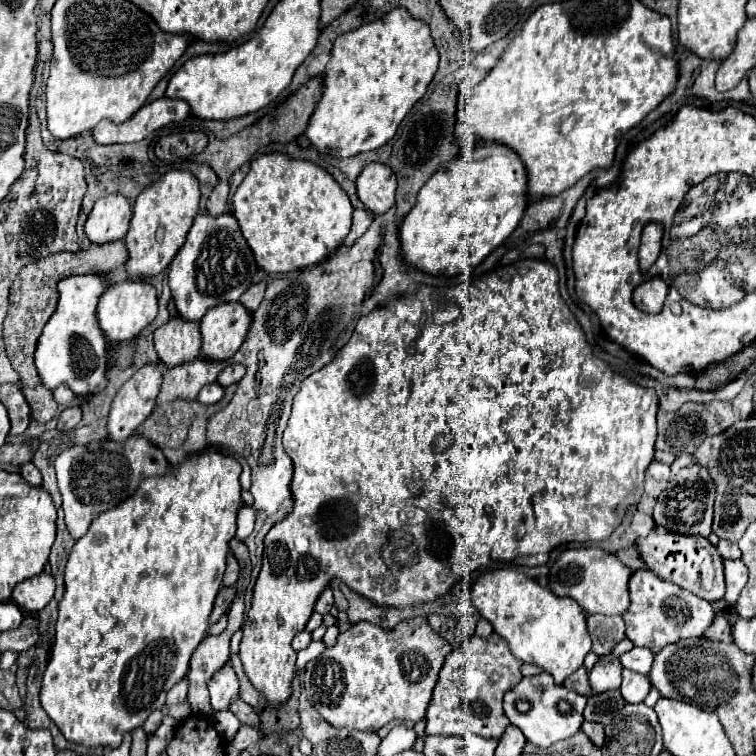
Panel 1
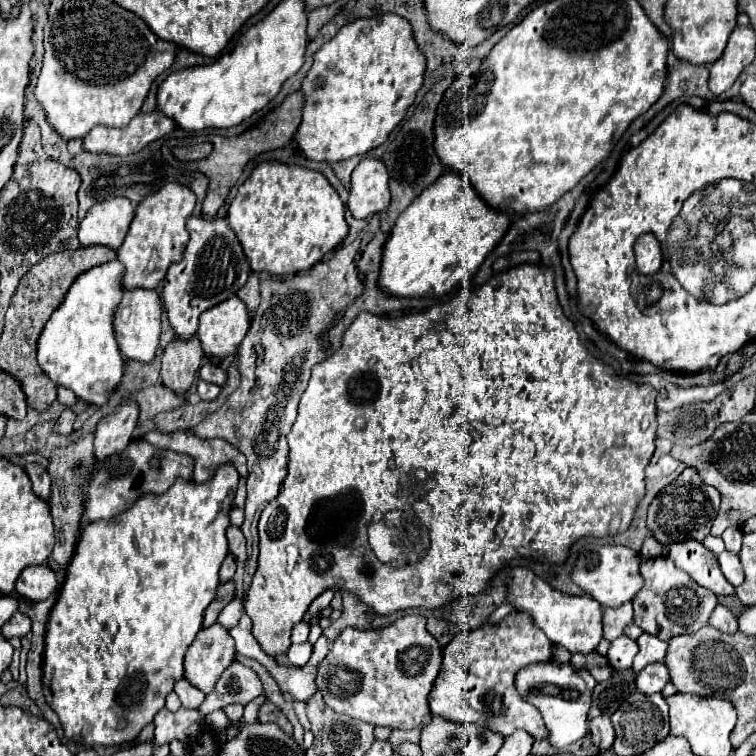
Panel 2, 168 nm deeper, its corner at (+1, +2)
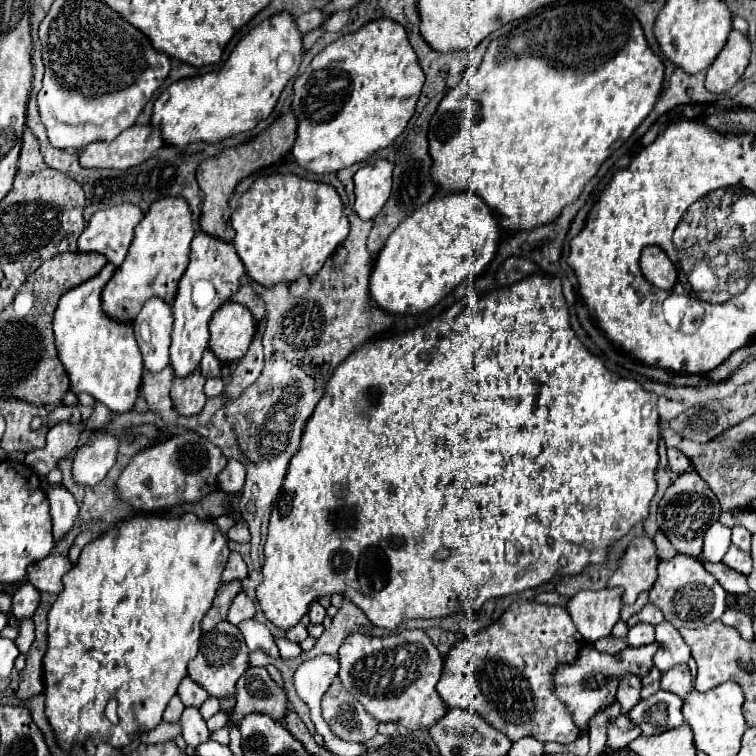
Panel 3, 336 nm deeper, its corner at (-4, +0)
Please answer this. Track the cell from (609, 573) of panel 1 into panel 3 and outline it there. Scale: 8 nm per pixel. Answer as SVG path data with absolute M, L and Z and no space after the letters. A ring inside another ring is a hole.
M637 537L631 541L619 569L611 575L611 587L625 587L623 603L631 605L637 601L641 591L649 591L657 581L657 549L651 537Z

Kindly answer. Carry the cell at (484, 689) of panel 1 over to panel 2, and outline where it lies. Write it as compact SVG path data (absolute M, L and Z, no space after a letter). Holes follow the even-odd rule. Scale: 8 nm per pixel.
M508 613L498 625L484 623L480 629L460 633L444 647L442 669L428 697L430 711L434 717L482 725L504 737L516 729L524 729L534 739L544 739L546 727L542 725L542 717L538 717L538 709L514 693L514 675L530 663L550 661L550 655L550 641L538 629L534 631L522 613Z

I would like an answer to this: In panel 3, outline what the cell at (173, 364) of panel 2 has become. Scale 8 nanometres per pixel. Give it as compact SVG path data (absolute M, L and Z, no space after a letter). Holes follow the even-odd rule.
M195 369L187 379L175 379L173 389L171 389L171 399L179 415L191 417L199 415L207 397L203 393L205 377L201 375L199 369Z

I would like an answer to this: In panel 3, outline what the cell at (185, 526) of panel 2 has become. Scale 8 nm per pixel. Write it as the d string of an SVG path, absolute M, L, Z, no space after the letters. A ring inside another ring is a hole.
M185 513L181 517L161 517L161 515L135 515L123 523L117 523L117 527L113 527L111 531L105 531L103 537L87 543L81 551L79 561L73 565L71 571L67 571L63 575L63 591L57 595L57 601L53 603L51 611L49 611L49 627L47 627L47 653L43 657L43 681L45 681L45 713L47 719L51 723L51 727L55 729L55 739L63 749L71 749L71 745L75 741L95 741L95 739L103 739L107 743L111 743L113 747L125 747L131 743L133 737L151 731L161 719L163 719L163 711L169 703L169 699L177 693L177 687L181 683L181 679L187 675L187 663L197 655L197 647L199 647L199 639L201 639L201 619L207 613L207 609L213 603L215 591L221 585L221 573L223 567L227 563L229 557L229 547L227 547L227 537L217 529L213 519L201 521L197 519L193 513ZM109 699L115 699L119 703L117 707L117 715L119 715L119 723L113 725L105 719L103 711Z

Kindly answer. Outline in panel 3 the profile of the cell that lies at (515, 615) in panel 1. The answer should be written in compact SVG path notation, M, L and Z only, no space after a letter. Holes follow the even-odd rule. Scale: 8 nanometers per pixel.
M605 587L599 591L579 591L569 599L567 609L585 641L595 643L611 633L613 625L621 619L621 595L623 587Z

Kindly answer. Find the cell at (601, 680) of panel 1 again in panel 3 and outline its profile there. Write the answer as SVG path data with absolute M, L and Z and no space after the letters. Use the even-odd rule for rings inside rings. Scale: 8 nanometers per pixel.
M637 623L637 625L633 625L629 629L629 633L627 633L627 643L635 643L635 645L639 645L639 643L653 643L655 641L653 629L655 627L649 625L649 623Z

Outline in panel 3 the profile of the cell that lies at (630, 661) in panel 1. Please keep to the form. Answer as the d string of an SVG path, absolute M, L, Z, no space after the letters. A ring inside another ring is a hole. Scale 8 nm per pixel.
M663 621L655 627L655 641L659 643L659 651L655 653L655 667L659 671L667 671L675 665L683 665L689 659L689 647L683 643L683 637L671 623Z

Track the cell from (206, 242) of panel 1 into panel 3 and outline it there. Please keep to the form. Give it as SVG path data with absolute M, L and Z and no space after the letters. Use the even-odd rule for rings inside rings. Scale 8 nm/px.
M203 231L193 237L189 259L191 261L179 283L175 303L171 305L175 317L171 335L171 369L179 379L187 377L199 367L201 355L209 343L209 321L213 313L231 299L231 295L239 289L239 283L245 279L245 269L239 255L235 253L233 243L225 243Z

